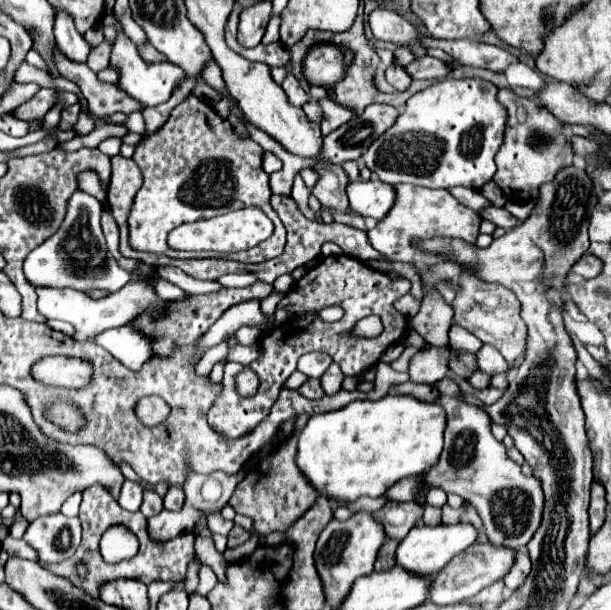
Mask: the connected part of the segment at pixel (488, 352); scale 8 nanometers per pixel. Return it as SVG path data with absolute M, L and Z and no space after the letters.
M483 344L475 356L477 356L477 370L479 372L495 376L495 374L505 374L509 370L509 364L503 360L503 356L487 344Z

